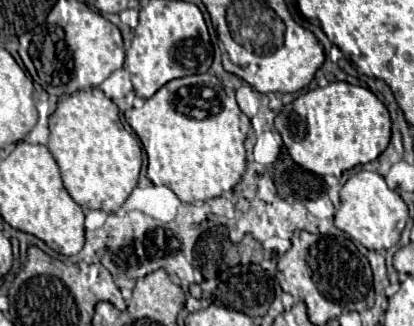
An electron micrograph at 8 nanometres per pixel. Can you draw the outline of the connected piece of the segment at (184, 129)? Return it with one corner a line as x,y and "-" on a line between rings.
190,75
182,79
172,79
162,89
156,91
140,109
130,109
126,121
132,131
142,141
142,147
148,155
148,179
154,185
170,187
182,203
208,201
230,189
234,189
242,175
246,173
246,131
250,129
250,119
240,111
234,91
226,89
222,81
212,75

